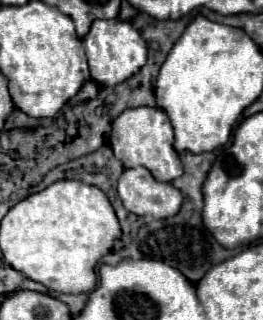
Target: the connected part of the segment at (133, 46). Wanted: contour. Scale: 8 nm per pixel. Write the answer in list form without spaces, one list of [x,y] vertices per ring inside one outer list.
[[[118,18],[94,20],[90,34],[84,38],[84,48],[88,64],[90,64],[92,80],[102,86],[116,86],[128,80],[146,64],[146,58],[148,58],[146,40],[130,22],[122,22]]]

